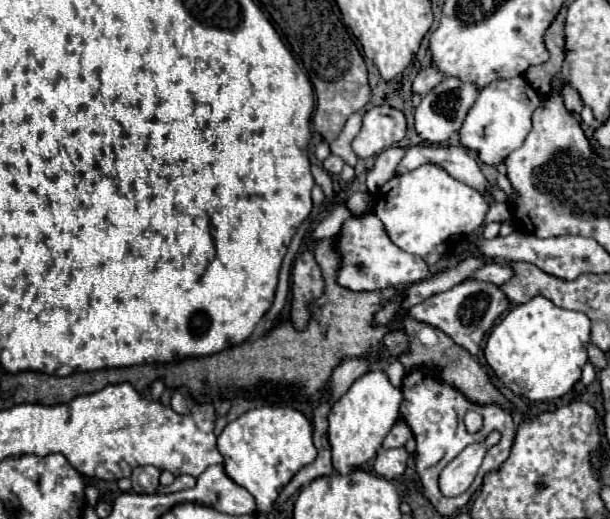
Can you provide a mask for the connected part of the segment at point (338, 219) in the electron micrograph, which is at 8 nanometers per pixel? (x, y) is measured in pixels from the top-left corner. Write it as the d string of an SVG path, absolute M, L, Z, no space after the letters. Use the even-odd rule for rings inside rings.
M337 205L337 209L327 215L315 229L313 229L313 237L315 239L323 239L323 237L331 237L331 235L337 235L343 221L347 221L351 217L351 213L347 211L345 205Z

